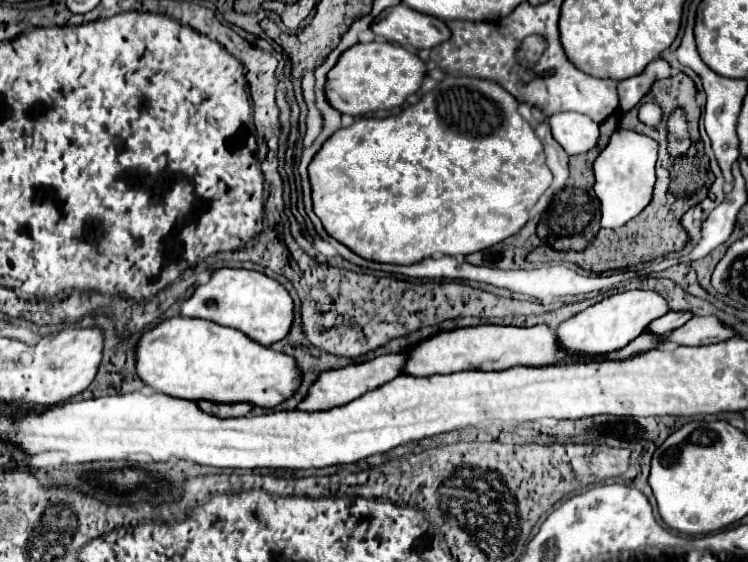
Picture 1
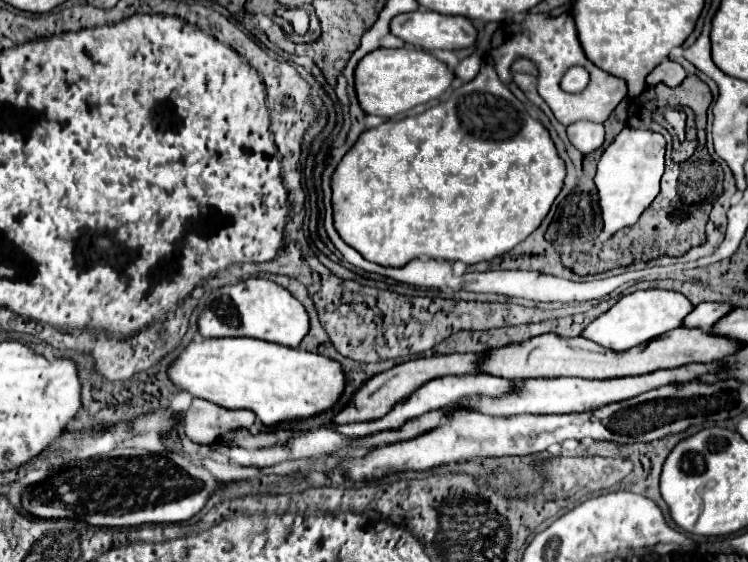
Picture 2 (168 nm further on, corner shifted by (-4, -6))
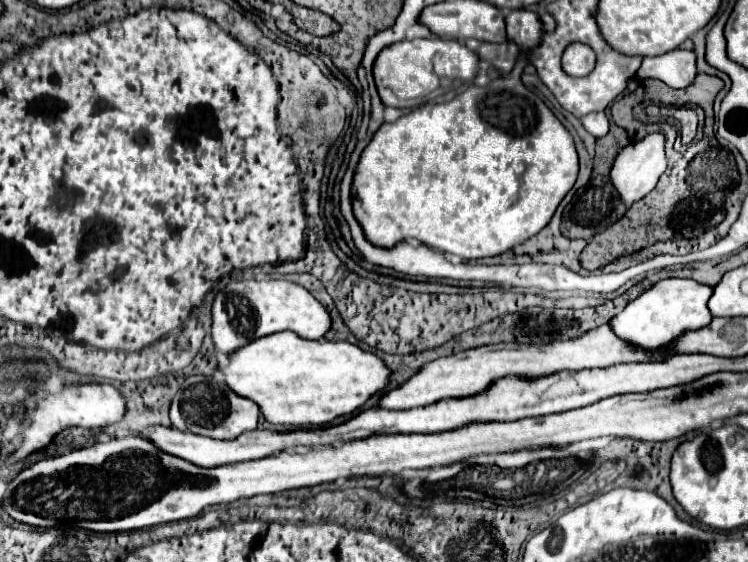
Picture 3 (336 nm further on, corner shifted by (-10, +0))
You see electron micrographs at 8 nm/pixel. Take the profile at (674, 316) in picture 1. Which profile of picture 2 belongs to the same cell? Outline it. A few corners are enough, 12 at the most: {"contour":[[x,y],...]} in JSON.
{"contour":[[698,304],[682,322],[684,328],[708,330],[732,310],[730,304]]}

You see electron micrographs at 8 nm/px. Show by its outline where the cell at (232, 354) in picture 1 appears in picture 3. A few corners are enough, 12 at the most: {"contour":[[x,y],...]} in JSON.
{"contour":[[276,332],[226,384],[270,424],[326,426],[390,382],[350,342]]}

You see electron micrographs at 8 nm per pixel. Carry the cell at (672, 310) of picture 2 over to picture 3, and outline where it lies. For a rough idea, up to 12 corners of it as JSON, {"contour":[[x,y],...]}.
{"contour":[[666,278],[612,318],[620,338],[672,344],[712,322],[714,288]]}

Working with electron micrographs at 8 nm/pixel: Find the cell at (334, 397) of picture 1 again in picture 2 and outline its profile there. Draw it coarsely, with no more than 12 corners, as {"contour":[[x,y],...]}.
{"contour":[[482,354],[416,358],[362,382],[332,422],[380,418],[430,378],[478,374]]}

